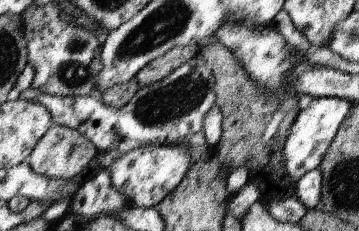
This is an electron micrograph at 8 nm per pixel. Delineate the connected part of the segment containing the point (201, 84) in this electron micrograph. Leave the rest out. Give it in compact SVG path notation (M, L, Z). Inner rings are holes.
M200 52L173 70L164 80L139 88L122 108L104 104L100 96L62 97L41 90L32 90L29 96L21 93L21 98L44 104L56 125L81 131L99 152L113 152L118 156L132 152L134 148L178 144L190 148L191 169L200 158L206 158L212 148L204 134L204 116L216 106L214 76Z

